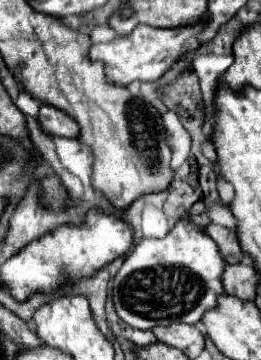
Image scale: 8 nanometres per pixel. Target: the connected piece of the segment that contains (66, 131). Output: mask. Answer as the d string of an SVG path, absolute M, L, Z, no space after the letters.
M41 104L37 120L39 120L41 128L51 136L63 136L63 138L79 136L79 124L69 114L65 114L63 110L59 110L51 104Z

